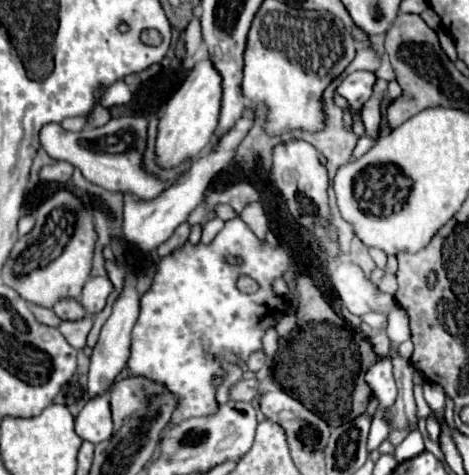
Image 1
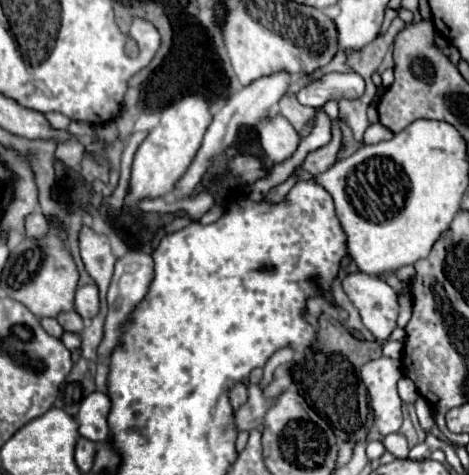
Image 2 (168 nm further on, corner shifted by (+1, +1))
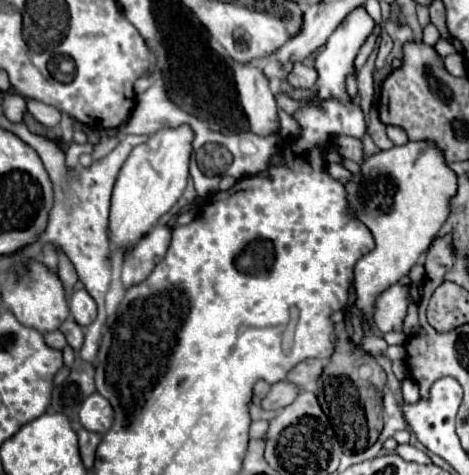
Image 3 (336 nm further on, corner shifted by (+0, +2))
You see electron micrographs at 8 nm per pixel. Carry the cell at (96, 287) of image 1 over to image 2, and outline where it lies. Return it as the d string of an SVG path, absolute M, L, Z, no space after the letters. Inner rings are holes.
M84 285L76 291L76 303L74 303L76 311L80 313L80 317L94 317L98 315L98 309L100 309L100 299L98 299L98 287L92 285Z

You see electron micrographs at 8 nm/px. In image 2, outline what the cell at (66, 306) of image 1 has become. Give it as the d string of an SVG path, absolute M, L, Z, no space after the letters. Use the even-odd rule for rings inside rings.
M74 309L72 311L58 313L56 319L64 327L64 331L74 331L74 333L80 333L82 331L82 317Z

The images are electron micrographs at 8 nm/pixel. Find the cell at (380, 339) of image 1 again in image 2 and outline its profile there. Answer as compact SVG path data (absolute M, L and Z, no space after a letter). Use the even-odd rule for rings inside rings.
M362 271L348 273L342 279L342 287L354 307L360 311L364 327L378 343L386 343L398 317L396 291L380 277L366 275Z

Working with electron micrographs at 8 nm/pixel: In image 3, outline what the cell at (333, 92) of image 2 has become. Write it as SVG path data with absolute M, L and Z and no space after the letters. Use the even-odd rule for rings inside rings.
M293 62L291 72L285 76L285 80L293 86L293 88L303 88L303 90L311 90L315 80L317 80L317 72L313 68L307 68L301 62Z

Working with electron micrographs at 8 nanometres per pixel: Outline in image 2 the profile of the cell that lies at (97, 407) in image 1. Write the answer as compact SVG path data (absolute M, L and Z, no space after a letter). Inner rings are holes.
M94 391L88 395L78 411L78 431L82 437L102 443L110 437L110 425L108 425L108 413L110 413L110 397L106 393Z

